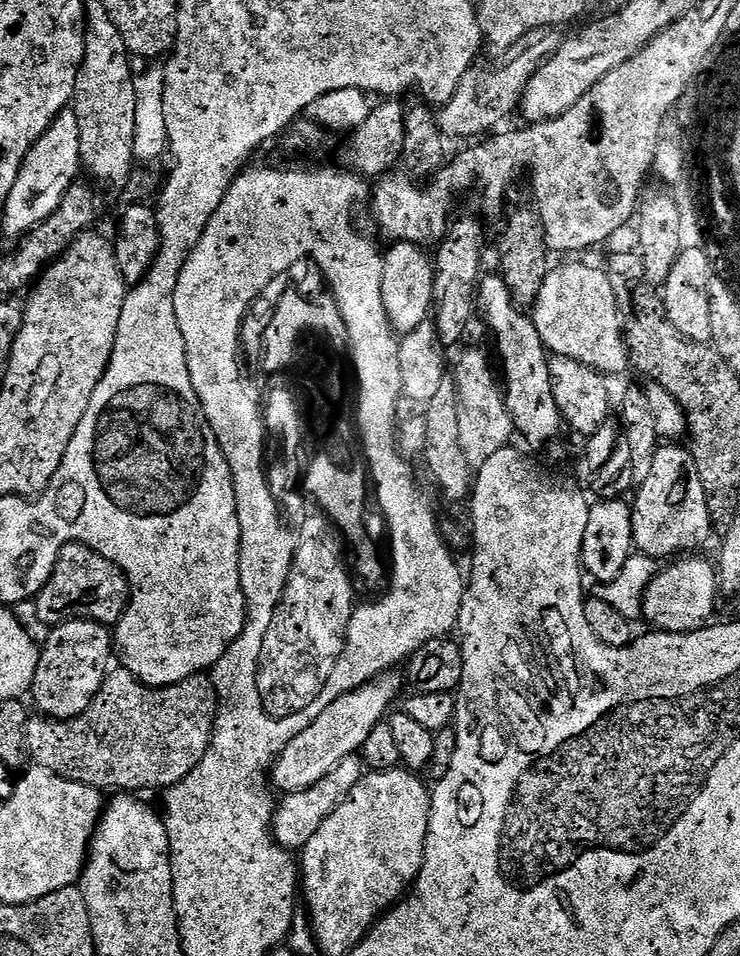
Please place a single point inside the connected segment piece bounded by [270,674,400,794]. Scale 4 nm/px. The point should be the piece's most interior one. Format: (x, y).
(339, 729)

